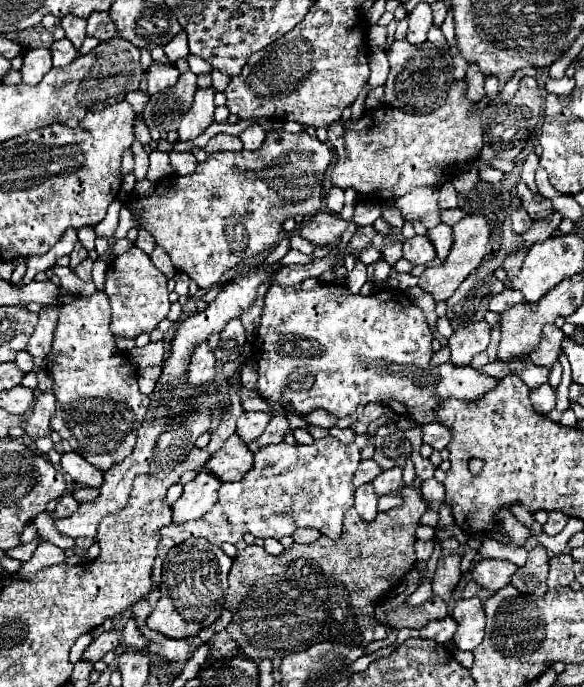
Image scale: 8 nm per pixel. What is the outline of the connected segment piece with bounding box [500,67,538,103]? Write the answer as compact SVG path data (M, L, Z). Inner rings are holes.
M526 67L518 70L515 76L513 76L513 78L511 78L511 80L504 86L500 94L501 100L507 103L517 92L519 83L523 77L531 76L536 78L537 74L537 70L533 67Z

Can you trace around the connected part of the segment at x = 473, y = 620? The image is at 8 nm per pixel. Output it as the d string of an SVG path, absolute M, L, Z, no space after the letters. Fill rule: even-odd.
M479 598L457 600L451 616L457 622L457 632L453 636L459 650L475 650L485 636L485 610Z

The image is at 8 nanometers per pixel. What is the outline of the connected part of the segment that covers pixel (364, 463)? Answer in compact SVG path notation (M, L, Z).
M361 460L359 468L357 468L355 476L353 476L353 484L355 484L355 488L359 488L361 484L371 482L379 474L381 474L381 468L373 460Z

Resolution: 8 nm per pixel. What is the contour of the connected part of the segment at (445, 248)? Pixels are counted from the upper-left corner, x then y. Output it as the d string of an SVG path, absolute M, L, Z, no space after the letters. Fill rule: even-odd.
M439 224L429 230L429 236L433 238L433 246L437 250L437 258L445 260L449 256L449 250L453 246L453 232L447 224Z

